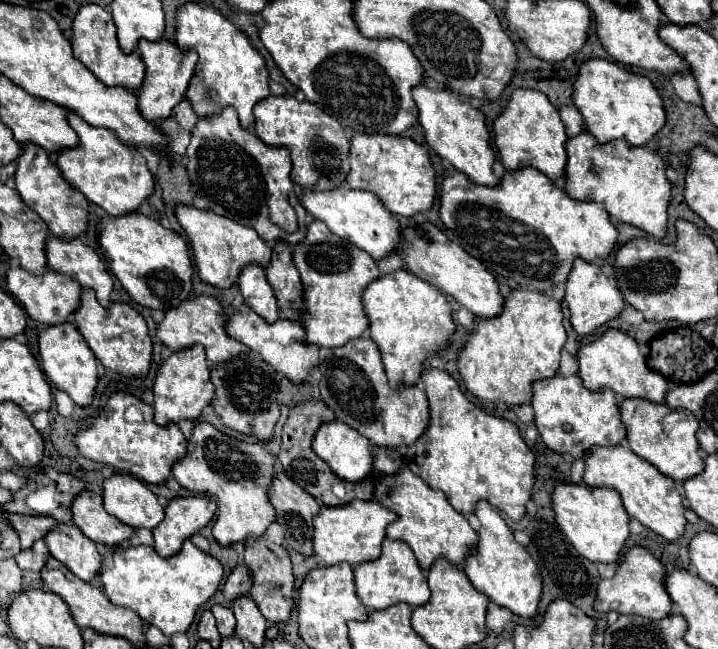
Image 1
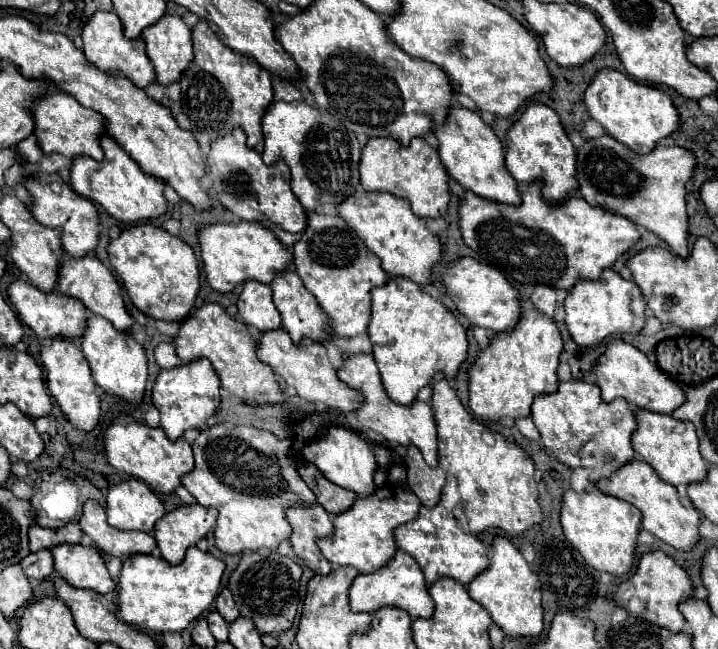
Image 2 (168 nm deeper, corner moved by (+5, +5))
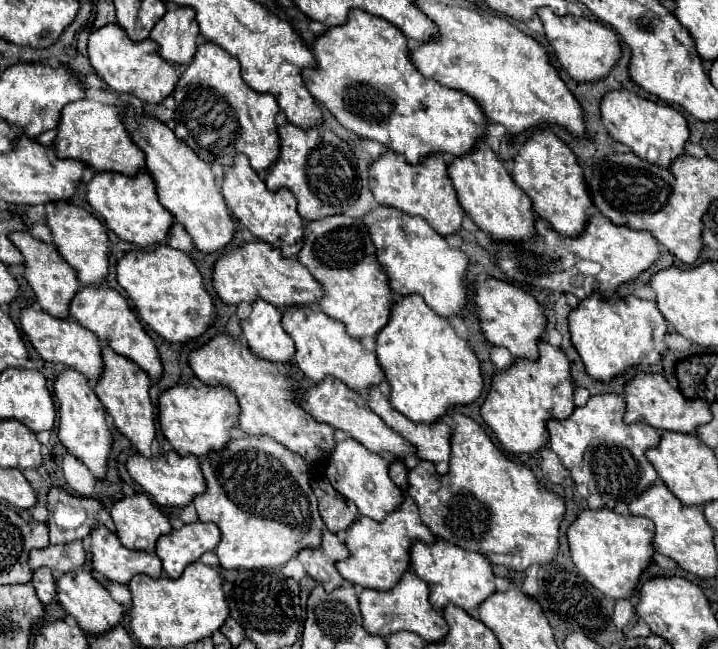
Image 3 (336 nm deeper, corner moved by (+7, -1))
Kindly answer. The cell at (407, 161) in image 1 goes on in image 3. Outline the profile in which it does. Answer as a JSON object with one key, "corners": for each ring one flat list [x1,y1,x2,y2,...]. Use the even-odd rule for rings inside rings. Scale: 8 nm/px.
{"corners":[[388,150,386,154,372,160,368,168,368,186,378,204,398,208,406,214,422,216,440,236,454,234,462,224,464,212,456,200,456,190,452,188,452,182,446,174,446,162,442,154,422,156,420,162,412,166,404,160,404,156]]}

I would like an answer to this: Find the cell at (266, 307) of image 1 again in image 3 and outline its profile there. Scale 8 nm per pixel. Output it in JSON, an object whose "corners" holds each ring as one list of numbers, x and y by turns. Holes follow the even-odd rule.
{"corners":[[256,300,252,304,252,314,248,318,244,318,240,322,240,326,242,326,242,336,248,340,248,346,250,346,250,350,256,352,256,356,260,356,264,360,272,360,272,362,282,362,284,366,292,362,294,342,280,326,280,310,276,306,264,302,264,300]]}

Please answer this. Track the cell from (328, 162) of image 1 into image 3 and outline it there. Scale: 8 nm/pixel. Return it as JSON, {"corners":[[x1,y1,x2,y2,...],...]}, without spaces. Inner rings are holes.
{"corners":[[292,122,278,126,280,154,266,170,266,186,270,190,288,188,298,200,298,214,304,220,318,220,332,214,344,214,356,204,362,190,358,160,340,136,326,128,298,128]]}

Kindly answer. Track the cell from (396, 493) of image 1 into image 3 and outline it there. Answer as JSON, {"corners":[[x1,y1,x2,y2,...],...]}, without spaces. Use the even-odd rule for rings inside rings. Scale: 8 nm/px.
{"corners":[[436,538,434,544,414,542,410,548,410,570,422,578,430,588,430,604,436,610,442,610,448,602,464,608,468,614,474,614,478,604,486,600,494,590,494,572,490,560,478,552,468,552,456,544]]}

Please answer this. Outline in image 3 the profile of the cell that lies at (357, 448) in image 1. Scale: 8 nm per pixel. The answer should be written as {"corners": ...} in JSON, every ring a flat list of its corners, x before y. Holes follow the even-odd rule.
{"corners":[[346,438,336,442,336,448,330,452,330,464,336,468,334,474,326,474,330,484,348,500,352,500,360,514,370,516,372,520,384,520,384,516,394,510,404,494,402,490,390,480,388,476,388,460,370,452,366,446,362,446,358,440,354,438]]}

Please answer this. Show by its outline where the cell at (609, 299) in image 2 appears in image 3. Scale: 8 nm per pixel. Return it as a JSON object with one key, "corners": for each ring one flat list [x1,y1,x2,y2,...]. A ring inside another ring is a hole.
{"corners":[[590,294,570,312,568,326,586,372,596,380,612,380,618,372,638,364,656,364,666,352,664,334,668,334,668,324,662,320,654,302,636,296,630,296,628,302,622,296,606,298,602,294]]}

